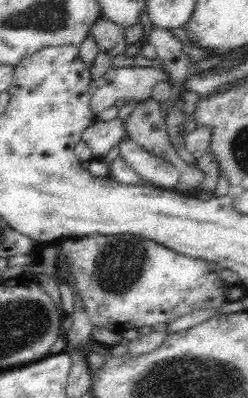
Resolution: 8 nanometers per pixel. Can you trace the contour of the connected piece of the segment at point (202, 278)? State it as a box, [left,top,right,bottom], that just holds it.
[60,234,229,334]

